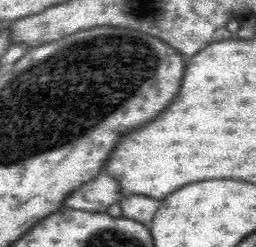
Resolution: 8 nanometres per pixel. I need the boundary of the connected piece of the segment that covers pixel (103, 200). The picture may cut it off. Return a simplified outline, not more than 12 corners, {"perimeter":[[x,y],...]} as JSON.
{"perimeter":[[100,173],[74,189],[62,207],[105,212],[119,203],[120,181]]}

